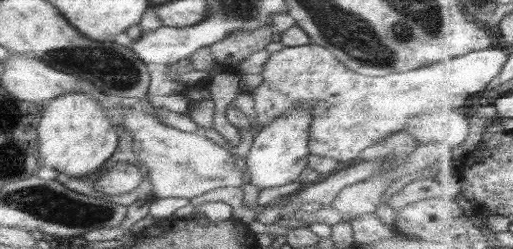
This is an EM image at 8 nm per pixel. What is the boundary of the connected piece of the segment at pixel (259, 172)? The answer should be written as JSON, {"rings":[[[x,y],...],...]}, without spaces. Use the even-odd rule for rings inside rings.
{"rings":[[[294,105],[288,113],[280,115],[269,125],[263,126],[254,136],[245,158],[249,184],[257,190],[279,187],[297,181],[306,167],[308,156],[308,127],[311,116],[307,107]]]}

